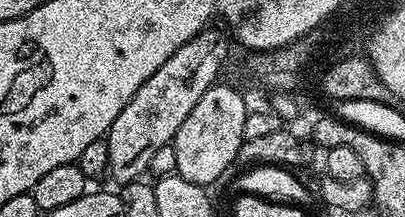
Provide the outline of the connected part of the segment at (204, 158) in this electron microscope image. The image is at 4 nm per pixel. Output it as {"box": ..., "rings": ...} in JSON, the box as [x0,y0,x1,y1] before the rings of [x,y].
{"box":[175,81,250,185],"rings":[[[220,81],[206,89],[175,135],[175,174],[186,177],[186,181],[209,185],[215,179],[222,178],[227,173],[228,166],[236,163],[238,149],[245,141],[244,130],[250,107],[249,104],[244,104],[243,97],[235,91],[237,88],[232,87],[227,87]]]}

